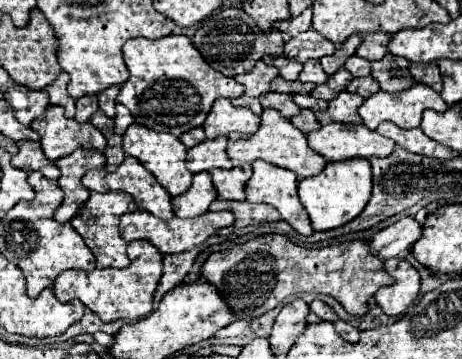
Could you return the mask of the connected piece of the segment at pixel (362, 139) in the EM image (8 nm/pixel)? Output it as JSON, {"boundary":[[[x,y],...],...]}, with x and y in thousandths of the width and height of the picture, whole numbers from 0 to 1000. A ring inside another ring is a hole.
{"boundary":[[[749,343],[697,348],[688,365],[667,370],[667,404],[710,448],[736,448],[758,437],[840,437],[857,398],[788,354],[753,354]]]}

